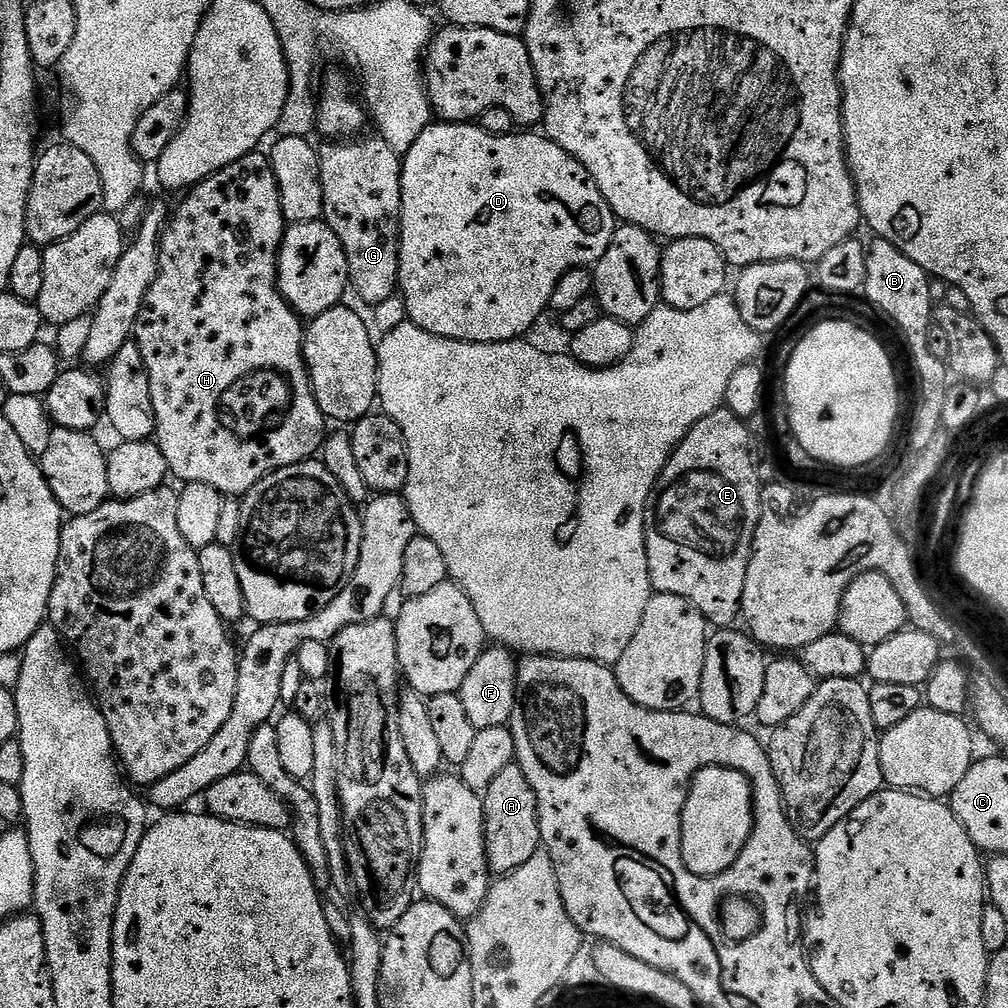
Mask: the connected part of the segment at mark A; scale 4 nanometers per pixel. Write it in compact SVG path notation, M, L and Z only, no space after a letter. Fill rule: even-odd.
M513 762L490 782L490 786L482 793L484 801L484 841L486 842L486 858L488 871L497 877L509 876L517 872L536 852L541 851L540 827L534 792L526 776L522 774L520 765Z

